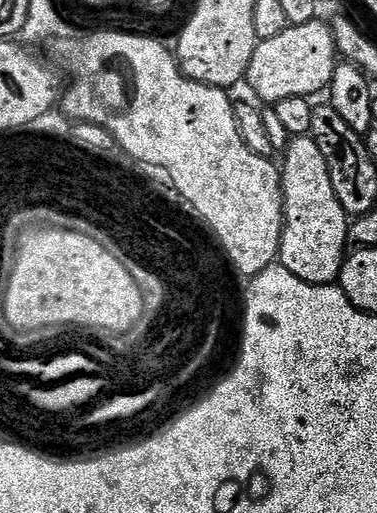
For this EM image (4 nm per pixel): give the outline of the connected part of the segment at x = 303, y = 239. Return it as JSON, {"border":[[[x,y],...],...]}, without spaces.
{"border":[[[310,134],[288,139],[287,150],[281,156],[281,179],[283,233],[278,263],[310,284],[335,284],[349,248],[349,217],[333,190],[325,154]]]}

